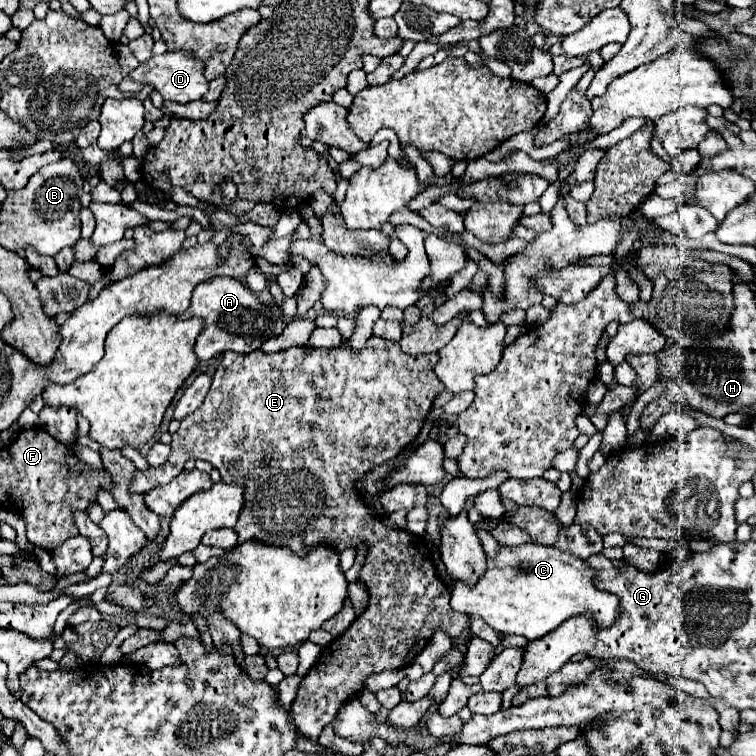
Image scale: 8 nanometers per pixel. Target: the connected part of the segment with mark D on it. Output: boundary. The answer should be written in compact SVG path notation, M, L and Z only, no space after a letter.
M166 52L162 56L152 56L148 62L142 62L138 68L130 72L130 78L140 84L150 84L154 86L164 100L172 100L178 104L200 100L204 92L208 92L208 80L204 78L204 66L194 60L186 52Z

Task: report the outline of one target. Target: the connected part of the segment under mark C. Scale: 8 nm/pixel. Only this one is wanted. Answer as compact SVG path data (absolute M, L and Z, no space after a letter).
M500 544L494 558L486 558L486 572L474 586L454 582L450 592L450 606L454 612L464 612L470 616L480 616L496 632L520 634L528 640L536 640L554 628L558 628L566 618L590 610L598 626L610 626L618 612L618 596L598 590L592 584L594 572L584 564L584 560L562 554L554 546L544 548L538 544L504 546Z

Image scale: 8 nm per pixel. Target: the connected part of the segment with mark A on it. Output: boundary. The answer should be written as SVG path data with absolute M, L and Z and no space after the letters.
M212 278L196 286L192 294L192 304L186 312L204 320L204 328L194 346L194 352L200 362L206 362L226 350L248 354L260 348L264 340L278 336L286 326L284 316L276 306L264 304L242 282L234 278Z

